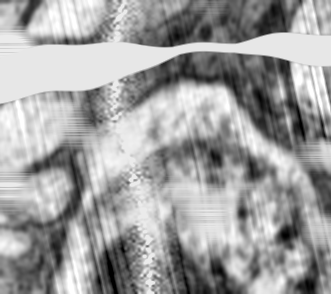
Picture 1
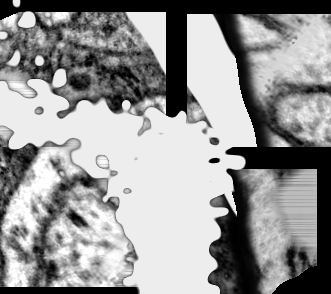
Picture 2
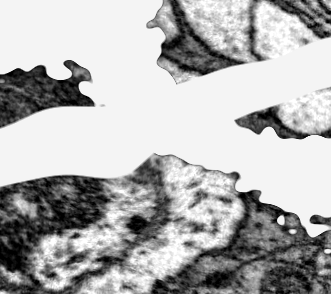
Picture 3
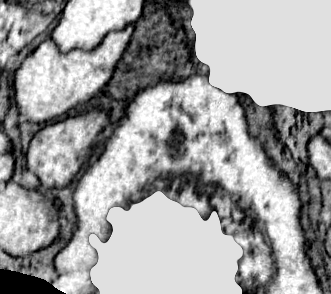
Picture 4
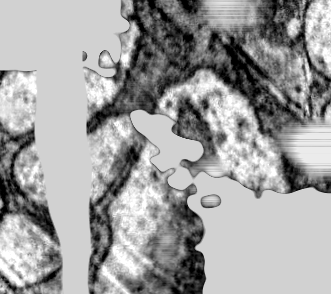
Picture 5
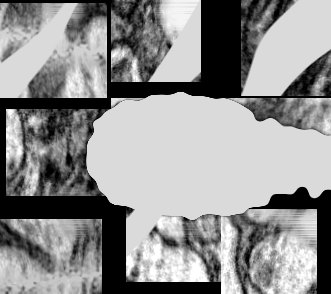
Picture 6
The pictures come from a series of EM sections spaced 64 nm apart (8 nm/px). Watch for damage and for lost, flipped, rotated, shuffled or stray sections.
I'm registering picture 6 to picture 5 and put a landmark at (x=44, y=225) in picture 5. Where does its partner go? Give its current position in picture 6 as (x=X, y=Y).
(x=268, y=241)

